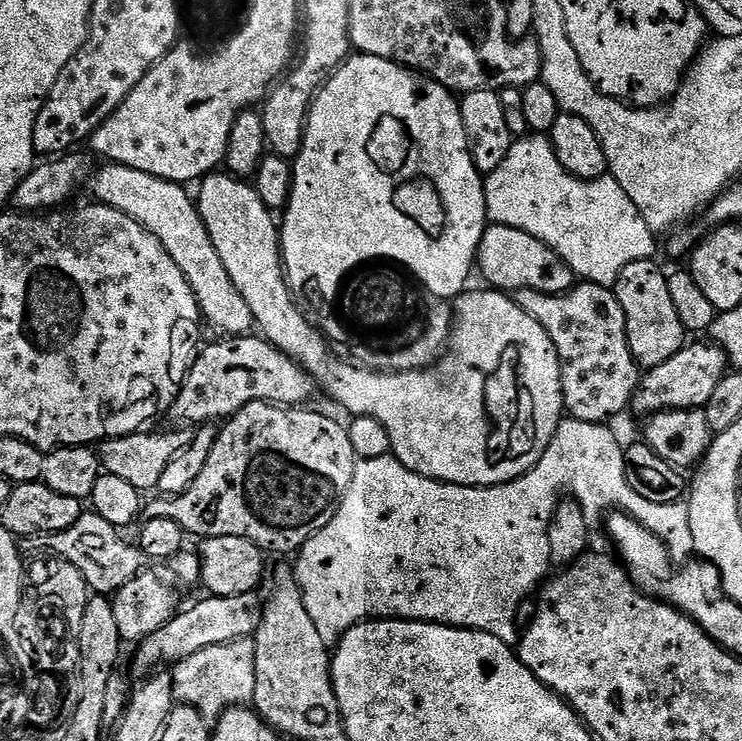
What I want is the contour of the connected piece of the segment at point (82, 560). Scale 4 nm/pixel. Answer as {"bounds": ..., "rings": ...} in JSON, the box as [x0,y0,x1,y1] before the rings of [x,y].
{"bounds":[42,510,146,594],"rings":[[[88,510],[78,518],[78,522],[74,522],[74,526],[70,526],[70,530],[43,537],[42,544],[49,548],[47,551],[51,555],[78,566],[78,574],[86,578],[93,593],[99,594],[102,589],[108,588],[115,594],[119,588],[126,586],[126,582],[130,582],[130,578],[137,576],[146,564],[146,557],[139,547],[135,543],[127,544],[120,536],[123,536],[121,529],[110,526],[106,518]]]}

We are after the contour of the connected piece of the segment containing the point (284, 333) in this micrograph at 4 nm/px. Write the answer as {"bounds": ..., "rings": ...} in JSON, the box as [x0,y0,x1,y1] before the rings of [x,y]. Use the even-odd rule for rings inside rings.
{"bounds":[198,170,565,488],"rings":[[[217,170],[212,175],[199,181],[198,188],[200,188],[200,196],[198,195],[200,217],[210,234],[210,242],[214,242],[214,250],[218,250],[218,254],[222,258],[222,266],[226,266],[226,274],[230,274],[230,282],[234,282],[234,286],[238,286],[238,294],[242,294],[242,298],[246,298],[246,306],[250,306],[250,314],[259,335],[263,336],[265,340],[269,340],[275,348],[286,353],[295,364],[301,364],[308,371],[313,381],[319,387],[320,384],[324,387],[322,392],[325,397],[334,402],[342,403],[355,417],[369,416],[372,419],[377,419],[386,428],[386,433],[389,434],[391,455],[395,456],[398,462],[402,462],[402,466],[414,470],[414,474],[422,474],[431,480],[441,480],[447,484],[461,484],[467,488],[490,488],[494,484],[508,484],[510,481],[524,476],[540,461],[542,454],[546,454],[546,450],[558,430],[560,421],[565,415],[564,395],[562,394],[562,382],[560,381],[560,359],[554,350],[554,342],[550,342],[550,334],[546,334],[546,330],[542,330],[542,326],[537,320],[530,318],[530,314],[526,314],[526,310],[519,308],[511,295],[499,290],[484,290],[488,292],[465,290],[455,297],[454,331],[450,337],[450,347],[446,354],[441,356],[432,367],[426,368],[422,372],[382,372],[373,370],[371,367],[369,367],[370,369],[359,368],[356,364],[347,364],[346,361],[339,360],[328,349],[328,344],[324,341],[323,334],[320,333],[323,331],[309,317],[308,321],[300,313],[301,305],[294,299],[292,290],[288,287],[288,282],[284,278],[284,265],[280,259],[280,230],[277,221],[275,219],[272,221],[273,213],[262,202],[262,198],[258,198],[255,187],[243,179]]]}

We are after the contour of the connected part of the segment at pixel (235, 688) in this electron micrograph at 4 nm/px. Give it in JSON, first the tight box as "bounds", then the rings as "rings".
{"bounds":[171,638,255,720],"rings":[[[250,638],[234,643],[224,644],[222,647],[204,647],[190,658],[180,660],[171,671],[172,697],[177,703],[196,708],[205,719],[216,720],[222,713],[251,703],[255,689],[255,641]]]}

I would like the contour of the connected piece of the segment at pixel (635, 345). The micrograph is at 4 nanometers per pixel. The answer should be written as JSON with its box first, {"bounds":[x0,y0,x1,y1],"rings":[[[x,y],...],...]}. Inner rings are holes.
{"bounds":[614,259,686,369],"rings":[[[655,259],[634,262],[622,270],[614,291],[626,318],[626,338],[630,342],[630,354],[634,354],[641,369],[662,366],[669,358],[674,358],[686,343],[686,333],[674,301],[670,298],[670,286],[666,272],[656,265]]]}

